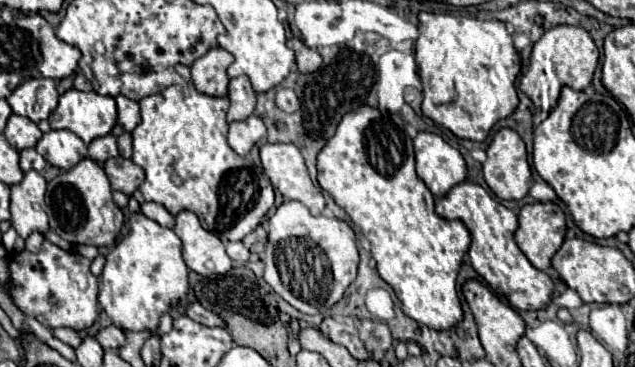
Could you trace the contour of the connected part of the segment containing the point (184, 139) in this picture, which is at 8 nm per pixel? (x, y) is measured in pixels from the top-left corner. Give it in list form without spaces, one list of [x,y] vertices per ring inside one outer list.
[[[177,65],[175,71],[185,79],[185,85],[171,85],[155,95],[143,97],[139,101],[141,107],[141,123],[131,131],[133,139],[133,157],[131,161],[143,167],[147,179],[141,185],[141,193],[145,201],[161,203],[171,215],[187,209],[193,211],[201,225],[217,235],[223,243],[241,241],[247,233],[251,233],[267,211],[273,207],[275,195],[269,179],[259,173],[245,157],[237,155],[227,143],[227,121],[225,113],[229,109],[227,97],[209,97],[199,93],[191,83],[189,67]]]

